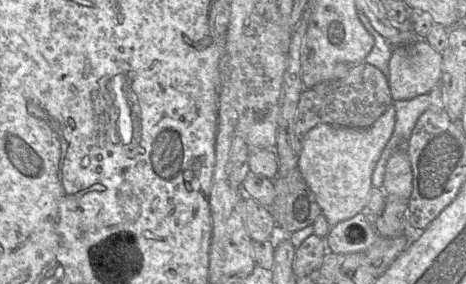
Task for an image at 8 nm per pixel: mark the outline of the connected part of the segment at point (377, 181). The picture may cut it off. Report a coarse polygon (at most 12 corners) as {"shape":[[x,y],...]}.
{"shape":[[429,93],[393,101],[395,126],[372,174],[382,189],[388,160],[405,149]]}

